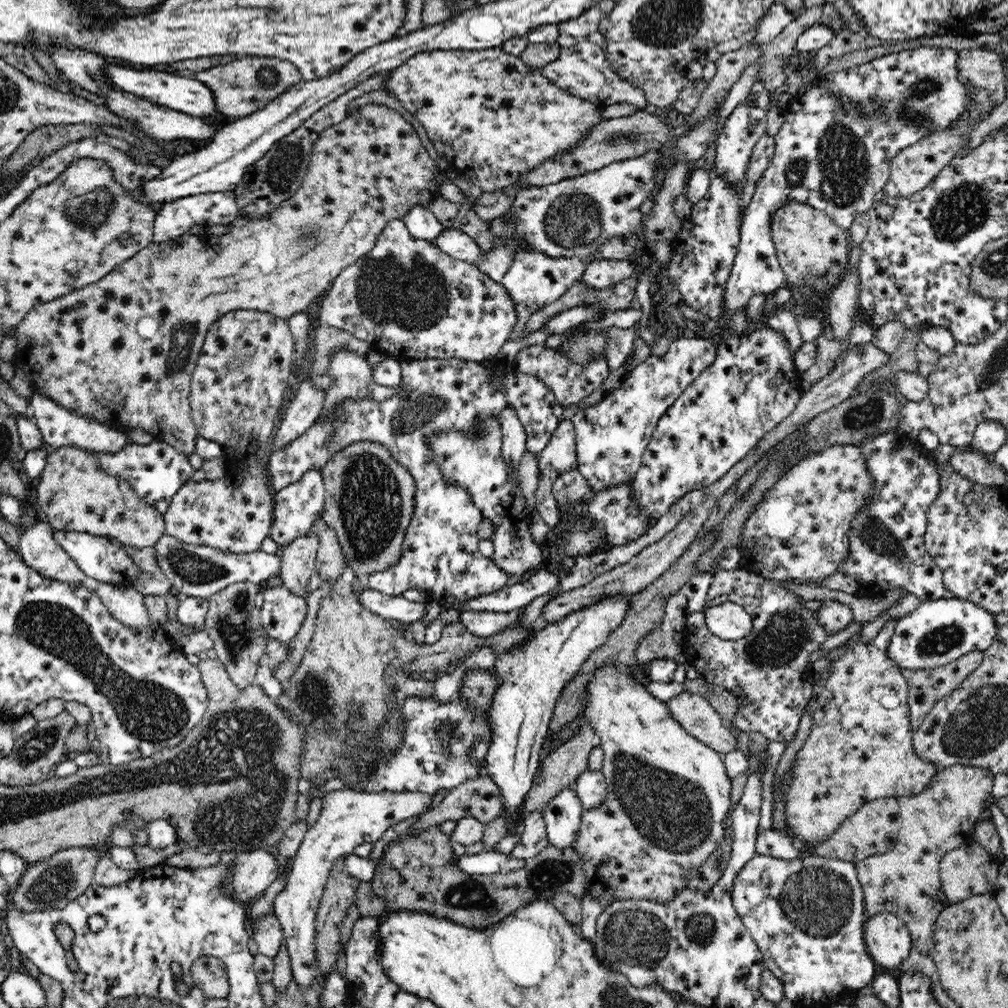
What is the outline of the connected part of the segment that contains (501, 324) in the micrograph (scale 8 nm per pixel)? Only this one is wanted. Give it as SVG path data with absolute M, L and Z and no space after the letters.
M403 219L390 220L386 224L386 228L380 232L380 236L376 238L374 248L361 257L354 267L345 268L336 279L333 280L330 288L326 290L325 296L321 300L318 312L318 320L330 326L335 326L352 333L356 338L366 341L372 348L385 352L388 356L393 357L399 363L414 359L440 359L440 360L474 360L487 362L489 359L499 352L502 346L507 345L510 332L514 328L514 324L518 322L518 314L516 313L516 305L508 293L508 289L500 282L496 282L482 273L476 264L470 264L463 260L452 258L446 254L433 241L420 240L414 238L407 229Z

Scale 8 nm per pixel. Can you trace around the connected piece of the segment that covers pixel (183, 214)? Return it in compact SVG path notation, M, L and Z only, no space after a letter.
M233 191L208 192L206 194L194 194L186 198L176 198L172 202L164 203L160 210L157 210L153 226L153 240L156 243L166 242L186 234L194 224L201 224L205 227L214 224L230 224L236 220L239 210Z

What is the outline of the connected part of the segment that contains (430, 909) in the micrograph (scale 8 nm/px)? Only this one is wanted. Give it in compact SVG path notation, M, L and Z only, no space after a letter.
M432 825L415 835L400 835L384 848L383 855L377 860L377 867L370 883L374 894L384 898L385 909L380 917L398 910L415 910L433 914L436 918L451 920L454 924L460 923L468 928L485 929L500 922L518 908L525 907L530 901L550 901L559 892L567 892L582 899L586 892L583 862L571 846L558 848L549 844L542 852L529 859L524 868L509 873L471 875L460 870L454 863L457 854L452 850L451 841L451 835L442 832L440 825Z

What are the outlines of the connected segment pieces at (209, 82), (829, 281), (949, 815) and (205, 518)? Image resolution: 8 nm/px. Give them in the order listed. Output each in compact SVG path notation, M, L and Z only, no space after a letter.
M242 57L229 64L200 72L194 77L212 90L216 108L227 120L241 119L254 114L303 79L294 64L271 57Z
M788 200L772 214L772 240L777 259L784 271L787 287L810 288L829 294L849 268L849 252L853 243L848 233L840 228L825 212L809 204Z
M957 764L951 767L944 767L934 778L932 778L932 782L928 784L928 788L924 790L924 792L920 792L920 794L914 794L914 796L902 796L898 797L898 804L900 805L899 812L899 823L900 823L900 833L898 842L895 844L895 847L890 850L889 853L882 853L881 855L872 855L866 857L864 860L860 860L855 863L855 868L857 872L858 880L862 885L862 890L864 893L865 900L865 909L868 912L868 916L874 916L874 914L882 914L882 912L889 912L890 914L895 914L898 918L901 918L907 929L909 930L909 934L911 936L913 946L915 946L919 951L920 955L926 955L926 957L931 956L932 952L934 952L934 922L936 922L936 918L938 918L938 914L940 914L941 910L944 910L944 907L948 905L946 900L946 895L944 895L944 891L942 890L941 880L940 880L940 868L939 864L941 858L950 850L954 850L966 842L965 838L967 834L971 834L973 830L973 826L981 819L981 812L984 809L984 804L987 802L987 798L992 796L991 792L993 789L993 780L994 775L990 774L988 769L983 769L980 767L973 766L964 766L962 764Z
M234 310L227 312L224 316L221 316L215 323L209 326L208 332L205 336L205 341L200 351L198 360L196 361L190 387L190 406L191 417L198 429L198 434L202 438L218 442L223 448L232 448L235 451L235 457L230 458L229 472L227 476L218 481L200 481L194 482L190 480L186 482L186 486L182 486L178 493L173 497L173 502L169 510L162 514L165 521L165 534L168 536L174 536L174 539L178 539L180 543L206 546L211 548L218 548L224 552L232 552L235 554L247 554L250 552L257 552L261 550L262 542L266 537L269 537L269 530L272 528L273 512L274 512L274 496L275 493L270 489L270 482L268 482L268 474L265 472L265 461L262 458L256 457L256 452L260 450L260 446L267 443L267 449L262 450L264 456L269 456L271 450L271 444L273 443L272 428L274 428L274 419L277 416L277 412L280 409L284 398L284 390L288 389L288 376L290 376L290 370L292 370L293 357L294 357L294 339L291 335L291 330L287 319L278 318L269 312L260 312L256 310Z

